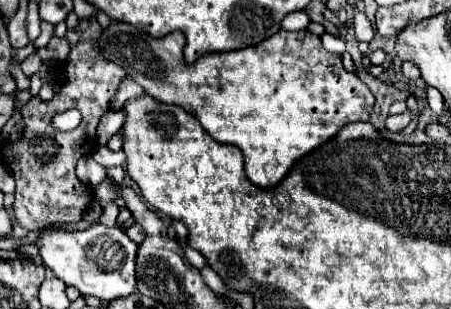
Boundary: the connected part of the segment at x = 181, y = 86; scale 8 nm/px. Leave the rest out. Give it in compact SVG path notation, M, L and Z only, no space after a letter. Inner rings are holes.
M116 22L100 34L98 44L104 56L120 64L128 76L146 90L148 96L164 104L176 104L186 112L196 112L196 116L204 116L198 120L214 140L238 146L244 154L246 176L260 188L274 188L280 184L300 158L332 140L344 126L352 122L368 122L374 106L374 96L368 86L356 74L344 70L338 54L324 50L320 36L306 30L280 30L276 36L260 42L258 46L205 54L201 61L193 64L184 62L184 34L180 30L154 38L146 32L140 32L132 24Z

